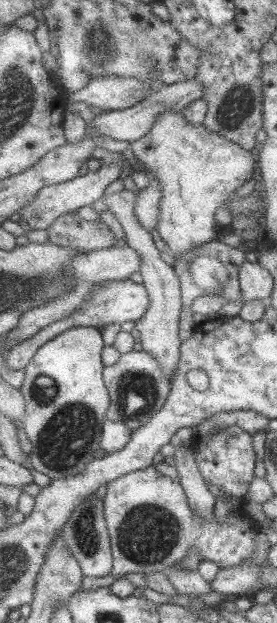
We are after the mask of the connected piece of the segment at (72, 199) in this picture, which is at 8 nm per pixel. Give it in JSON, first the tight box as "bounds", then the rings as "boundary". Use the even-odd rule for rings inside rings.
{"bounds":[19,161,123,231],"boundary":[[[116,161],[112,164],[101,164],[97,171],[89,171],[85,175],[77,176],[72,180],[67,180],[60,184],[45,186],[38,193],[36,200],[32,204],[24,207],[19,214],[22,219],[28,222],[32,229],[47,231],[59,216],[75,213],[82,206],[90,207],[99,200],[102,200],[105,197],[104,190],[112,182],[116,182],[120,178],[123,168],[122,161]]]}

